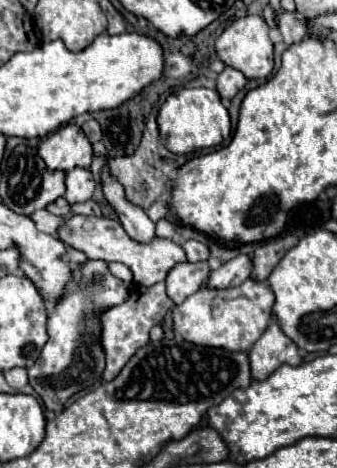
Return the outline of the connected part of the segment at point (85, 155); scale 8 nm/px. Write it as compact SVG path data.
M68 123L40 141L38 155L44 159L48 169L60 169L68 173L74 167L90 167L92 145L76 123Z

